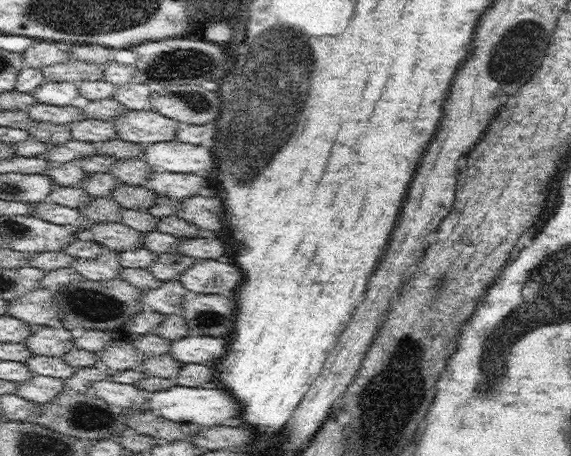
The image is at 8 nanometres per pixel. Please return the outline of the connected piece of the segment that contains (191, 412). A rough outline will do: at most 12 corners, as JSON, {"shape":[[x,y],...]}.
{"shape":[[226,386],[154,392],[151,410],[192,427],[228,425],[245,411]]}

